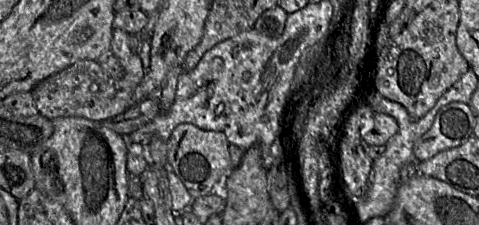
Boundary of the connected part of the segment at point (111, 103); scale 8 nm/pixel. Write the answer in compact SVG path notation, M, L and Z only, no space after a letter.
M114 28L111 40L110 53L113 54L121 62L125 75L120 80L112 79L100 66L98 61L94 60L81 60L62 71L49 76L40 83L38 83L32 90L31 94L34 103L40 115L55 119L58 117L82 117L92 121L103 122L111 119L119 114L124 113L130 107L138 102L134 102L134 91L145 75L143 62L137 52L129 44L129 34L125 31Z

